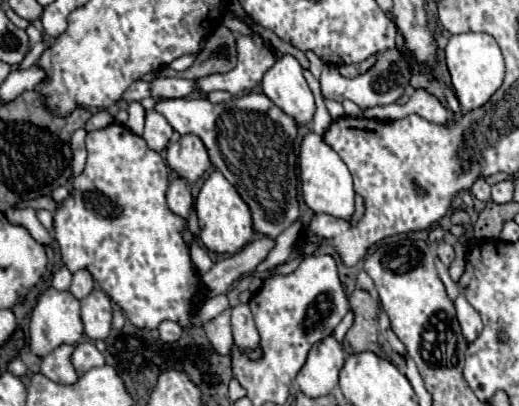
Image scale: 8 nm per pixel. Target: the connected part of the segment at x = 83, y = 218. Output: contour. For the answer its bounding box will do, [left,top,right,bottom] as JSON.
[55,123,203,329]

